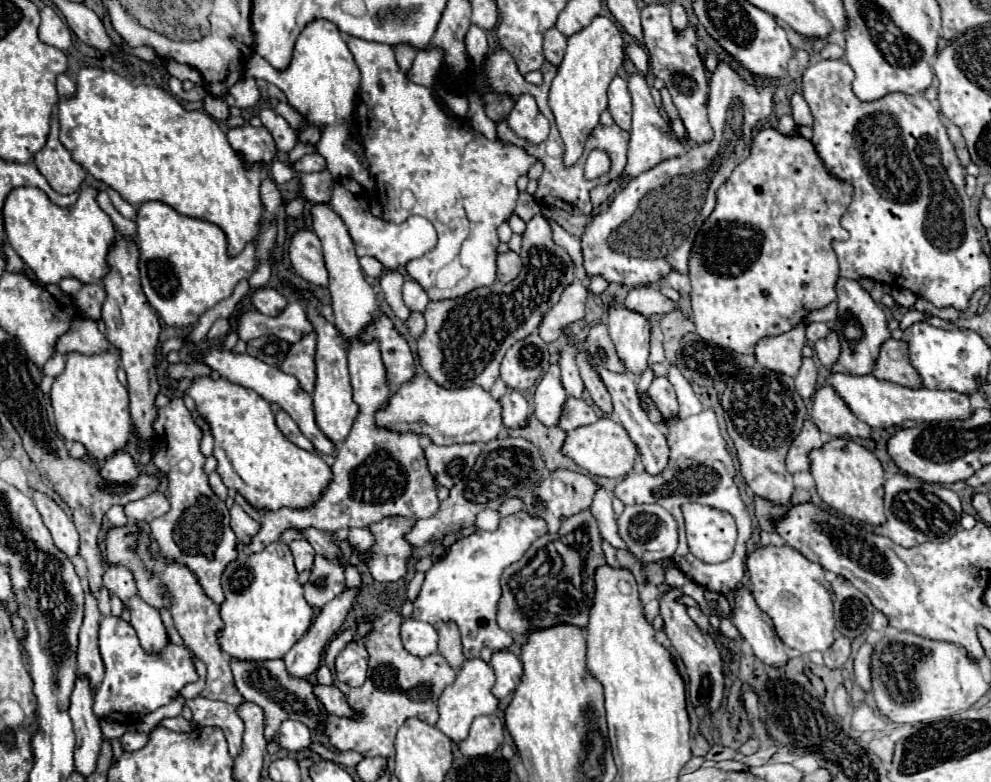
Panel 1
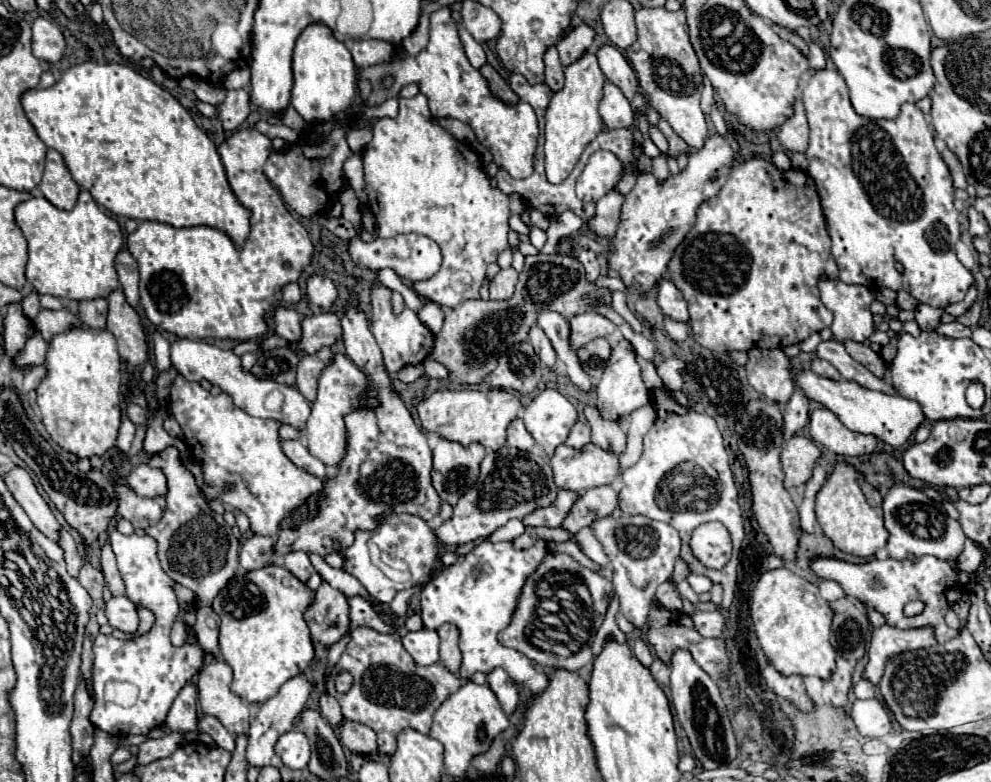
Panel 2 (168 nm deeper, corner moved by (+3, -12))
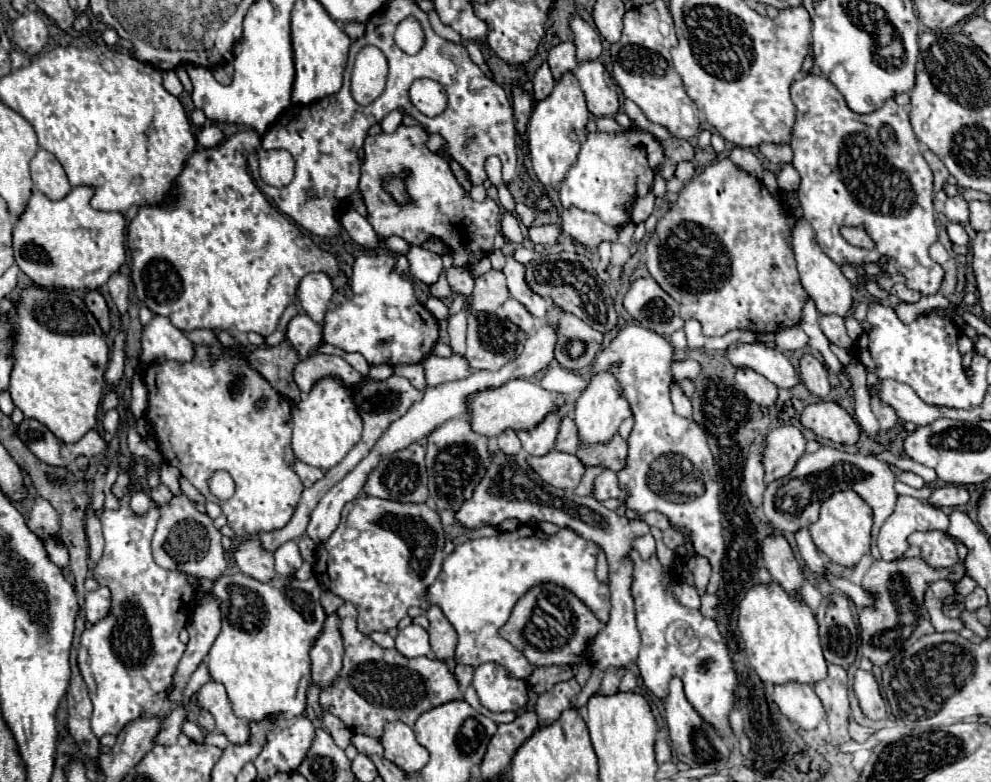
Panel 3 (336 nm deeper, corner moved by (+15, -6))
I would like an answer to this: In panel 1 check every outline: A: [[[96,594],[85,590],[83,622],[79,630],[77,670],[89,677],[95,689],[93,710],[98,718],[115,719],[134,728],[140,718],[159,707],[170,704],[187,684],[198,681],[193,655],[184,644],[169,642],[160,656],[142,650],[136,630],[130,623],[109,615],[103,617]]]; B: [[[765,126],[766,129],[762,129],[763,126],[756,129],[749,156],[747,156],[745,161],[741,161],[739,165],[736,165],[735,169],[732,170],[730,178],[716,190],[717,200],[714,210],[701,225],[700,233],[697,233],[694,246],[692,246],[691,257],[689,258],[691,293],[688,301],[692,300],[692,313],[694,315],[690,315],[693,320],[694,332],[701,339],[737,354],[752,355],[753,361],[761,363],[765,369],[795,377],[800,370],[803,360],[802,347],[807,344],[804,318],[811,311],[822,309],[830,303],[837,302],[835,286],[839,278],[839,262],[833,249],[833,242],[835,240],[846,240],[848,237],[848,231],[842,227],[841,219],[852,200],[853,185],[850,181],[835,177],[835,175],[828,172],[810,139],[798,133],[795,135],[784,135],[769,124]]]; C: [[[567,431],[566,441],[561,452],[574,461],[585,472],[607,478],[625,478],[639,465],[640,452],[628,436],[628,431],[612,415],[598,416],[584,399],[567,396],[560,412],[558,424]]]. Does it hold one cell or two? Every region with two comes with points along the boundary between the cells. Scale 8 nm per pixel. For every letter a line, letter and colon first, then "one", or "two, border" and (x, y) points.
A: two, border (103, 617), (98, 625), (97, 644), (104, 672), (95, 689)
B: two, border (802, 322), (780, 334), (760, 338), (754, 345), (753, 356)
C: two, border (599, 417), (594, 422), (567, 432)

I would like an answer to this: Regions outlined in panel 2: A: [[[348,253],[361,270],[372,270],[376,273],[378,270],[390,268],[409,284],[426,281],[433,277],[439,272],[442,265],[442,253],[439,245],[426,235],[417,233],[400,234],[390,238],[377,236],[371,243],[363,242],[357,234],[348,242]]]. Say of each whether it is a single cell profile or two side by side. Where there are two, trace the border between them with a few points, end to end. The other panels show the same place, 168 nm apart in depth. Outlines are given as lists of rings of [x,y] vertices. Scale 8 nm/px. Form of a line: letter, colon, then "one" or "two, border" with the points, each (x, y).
A: one

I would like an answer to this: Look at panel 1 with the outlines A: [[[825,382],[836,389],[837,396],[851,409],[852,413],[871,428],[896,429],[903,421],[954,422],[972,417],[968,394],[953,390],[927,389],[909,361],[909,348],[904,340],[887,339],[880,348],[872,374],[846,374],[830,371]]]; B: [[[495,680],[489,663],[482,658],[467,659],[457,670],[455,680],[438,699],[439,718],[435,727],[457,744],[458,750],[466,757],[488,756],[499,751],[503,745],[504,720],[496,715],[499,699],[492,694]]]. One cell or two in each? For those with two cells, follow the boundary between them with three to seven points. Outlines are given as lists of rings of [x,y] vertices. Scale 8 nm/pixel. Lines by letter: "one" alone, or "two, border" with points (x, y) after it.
A: two, border (870, 374), (873, 374), (880, 380), (896, 382), (909, 388), (924, 388)
B: two, border (495, 713), (478, 715), (470, 723), (466, 736), (458, 744)

